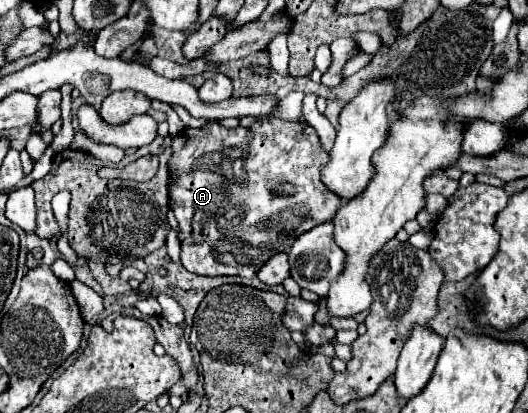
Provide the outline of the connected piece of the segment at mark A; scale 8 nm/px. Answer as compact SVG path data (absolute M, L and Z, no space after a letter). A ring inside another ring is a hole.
M278 118L274 120L266 120L266 122L258 122L252 128L224 128L218 122L208 122L202 128L184 128L178 136L172 138L172 158L170 158L170 208L182 228L182 264L188 272L200 274L200 276L244 276L244 278L252 278L256 276L256 272L262 268L262 264L272 258L278 252L290 250L294 238L298 238L300 234L304 234L306 230L312 230L314 226L322 224L322 222L330 222L334 218L334 214L338 212L338 208L344 204L344 200L338 194L332 194L332 190L328 190L322 182L322 168L328 162L328 154L320 148L320 140L318 134L314 132L314 128L306 122L282 122ZM274 190L282 190L282 196L276 196Z

